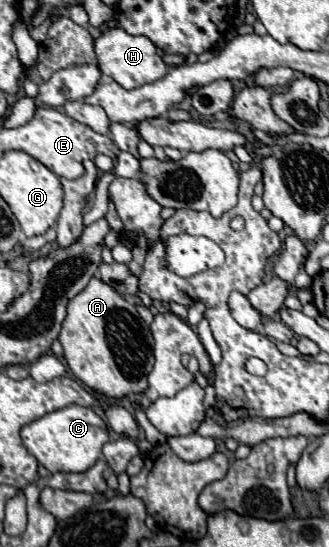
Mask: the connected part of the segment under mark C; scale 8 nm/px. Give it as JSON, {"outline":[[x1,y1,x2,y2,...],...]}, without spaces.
{"outline":[[73,404,33,420,21,430,21,438,25,448,49,472,85,472,101,456,101,448,109,440,109,432,105,422,91,408]]}

